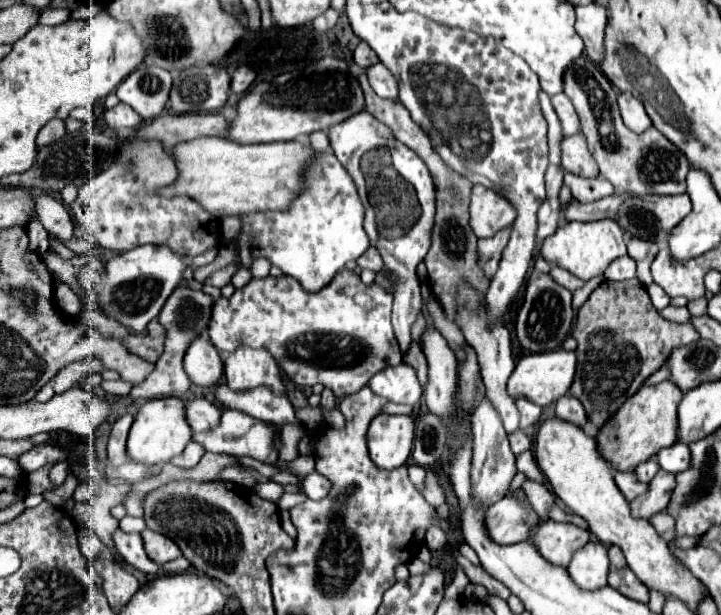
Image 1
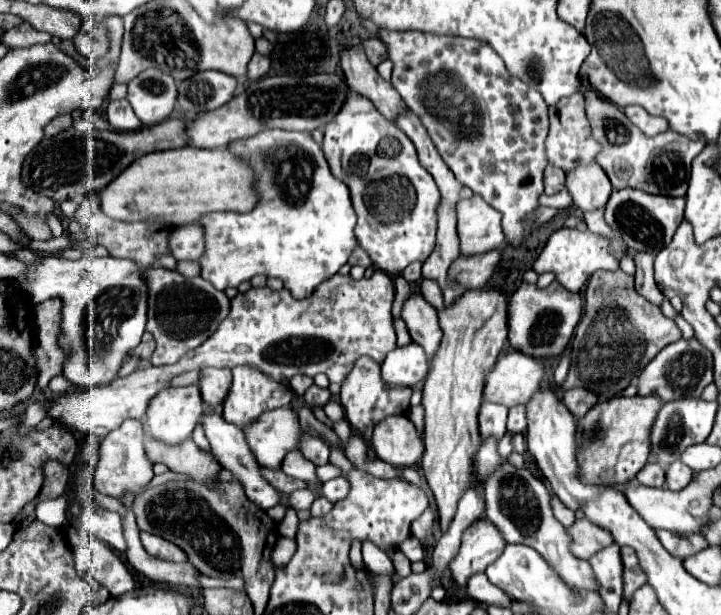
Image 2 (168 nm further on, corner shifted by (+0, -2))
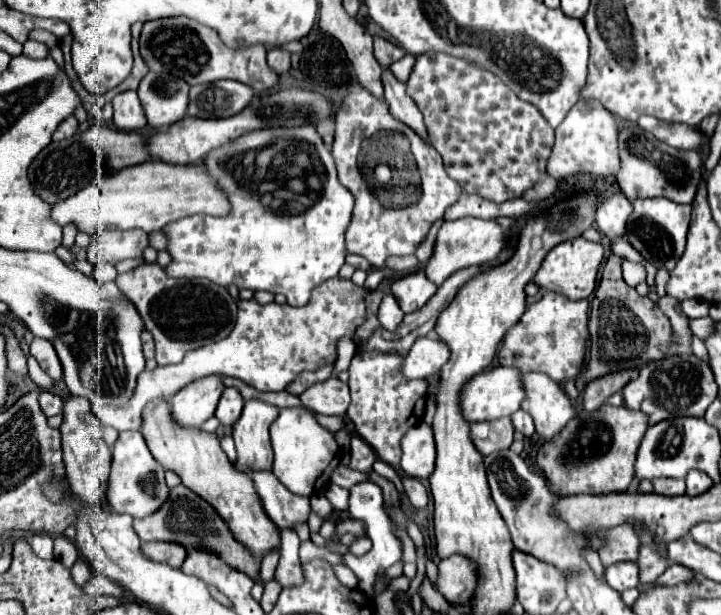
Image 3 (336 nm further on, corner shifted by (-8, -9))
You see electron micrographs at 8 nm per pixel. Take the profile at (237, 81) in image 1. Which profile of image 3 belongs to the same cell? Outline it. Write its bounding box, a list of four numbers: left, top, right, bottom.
[267,49,291,73]

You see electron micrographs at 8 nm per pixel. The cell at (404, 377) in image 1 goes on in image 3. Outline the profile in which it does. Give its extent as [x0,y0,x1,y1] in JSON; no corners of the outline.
[403,337,449,379]

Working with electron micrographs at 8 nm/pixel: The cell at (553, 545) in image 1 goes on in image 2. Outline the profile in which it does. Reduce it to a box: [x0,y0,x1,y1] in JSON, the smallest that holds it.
[565,518,613,560]

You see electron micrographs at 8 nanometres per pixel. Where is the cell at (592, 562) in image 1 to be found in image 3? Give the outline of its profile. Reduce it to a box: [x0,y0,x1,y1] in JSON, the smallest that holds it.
[605,563,639,591]

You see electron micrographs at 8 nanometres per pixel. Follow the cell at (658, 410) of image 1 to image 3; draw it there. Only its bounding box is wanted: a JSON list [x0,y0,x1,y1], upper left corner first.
[537,405,647,495]

